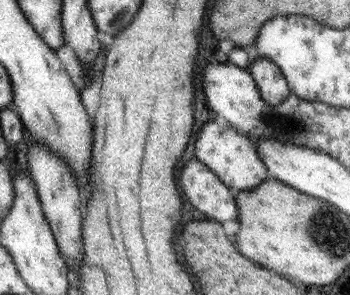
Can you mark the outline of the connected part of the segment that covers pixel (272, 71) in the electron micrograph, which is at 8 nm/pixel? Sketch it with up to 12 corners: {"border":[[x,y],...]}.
{"border":[[258,56],[249,70],[266,104],[278,106],[291,95],[283,71]]}

